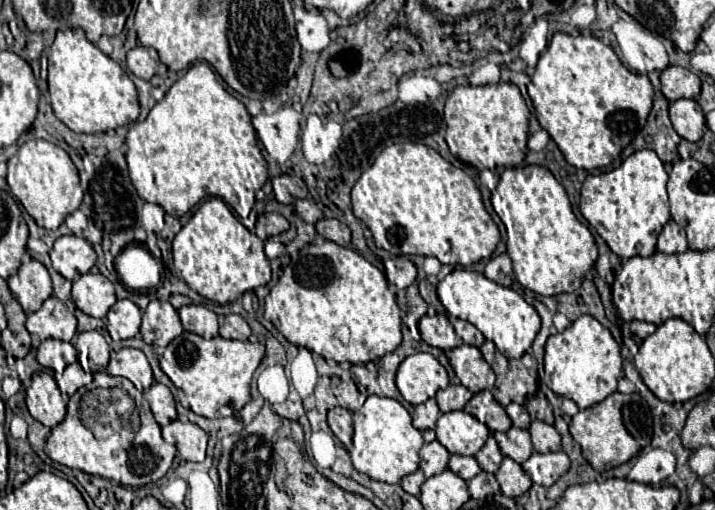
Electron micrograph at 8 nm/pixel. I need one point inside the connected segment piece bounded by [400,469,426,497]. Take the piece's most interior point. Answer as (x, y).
(411, 483)

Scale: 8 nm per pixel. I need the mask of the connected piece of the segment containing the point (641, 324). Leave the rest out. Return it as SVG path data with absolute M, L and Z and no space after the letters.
M632 321L630 327L632 327L632 333L638 335L640 339L646 339L648 335L652 335L656 331L656 325L654 323L646 323L646 321Z

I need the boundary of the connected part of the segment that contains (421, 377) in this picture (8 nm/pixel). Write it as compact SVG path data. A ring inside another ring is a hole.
M416 353L400 363L396 385L404 401L420 405L432 399L438 389L448 387L448 373L430 353Z

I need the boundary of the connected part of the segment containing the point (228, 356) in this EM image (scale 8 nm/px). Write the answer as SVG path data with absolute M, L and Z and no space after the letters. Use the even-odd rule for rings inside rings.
M184 331L166 347L160 367L170 377L170 381L180 389L188 401L188 407L202 417L218 419L238 413L250 401L250 379L264 357L262 343L232 341L224 337L214 337L210 341L196 333Z

